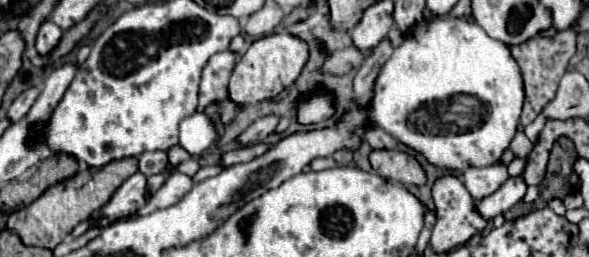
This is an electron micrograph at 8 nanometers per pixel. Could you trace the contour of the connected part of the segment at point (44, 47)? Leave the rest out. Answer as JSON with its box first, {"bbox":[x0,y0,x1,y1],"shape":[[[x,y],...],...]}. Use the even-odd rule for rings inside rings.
{"bbox":[36,21,62,55],"shape":[[[46,21],[40,31],[38,31],[38,37],[36,37],[36,51],[38,55],[48,55],[62,39],[62,29],[52,23],[52,21]]]}

